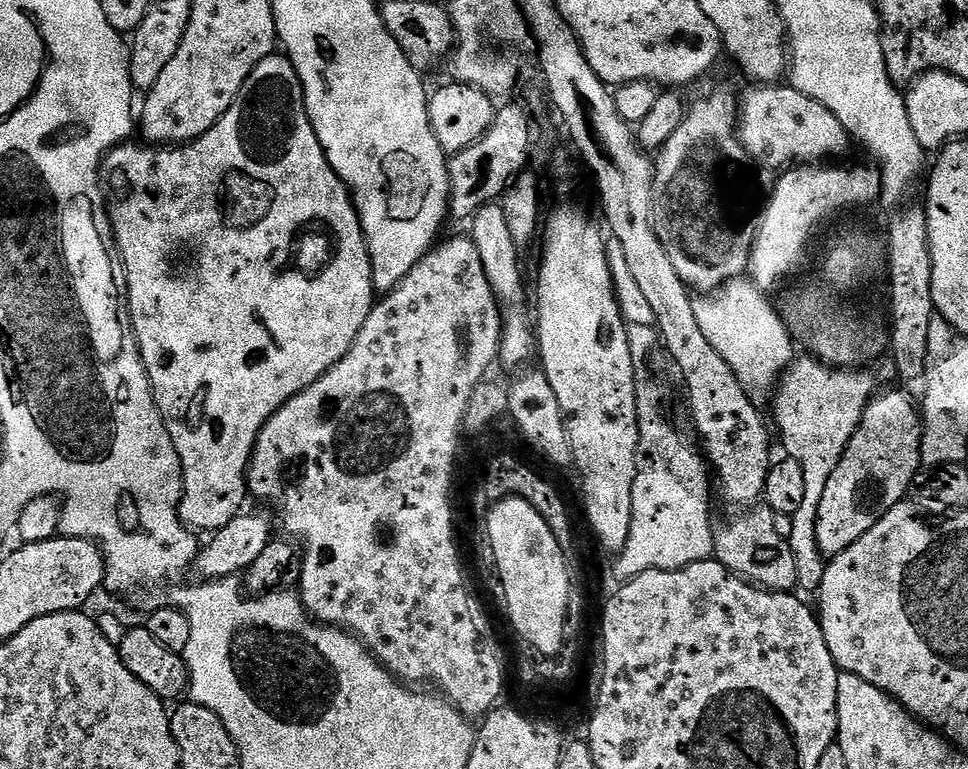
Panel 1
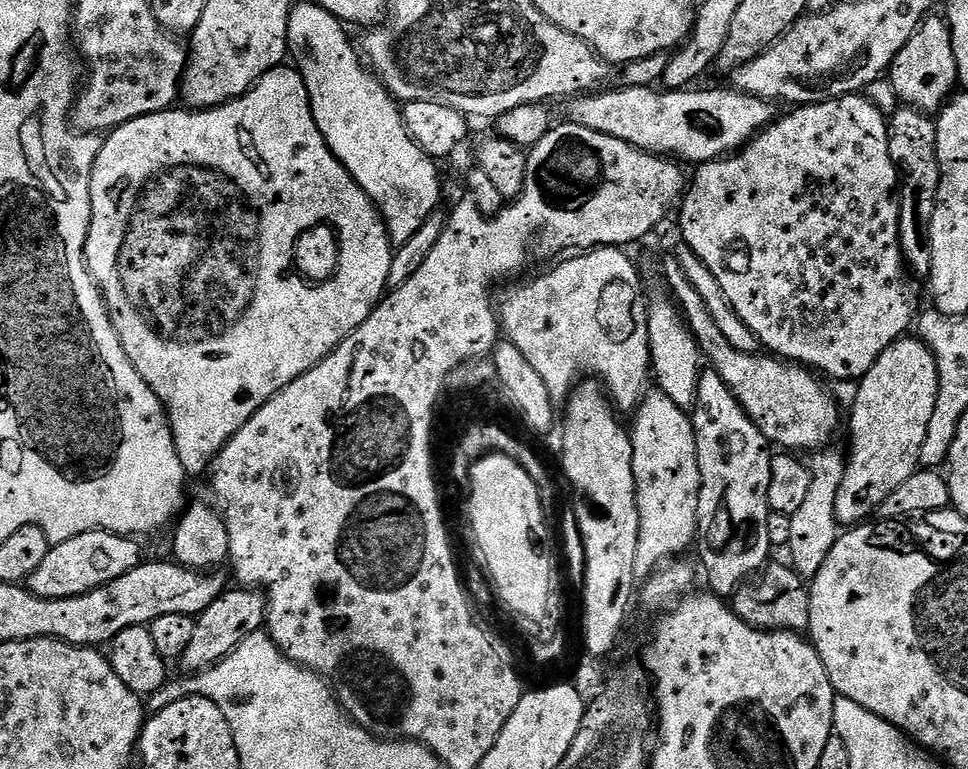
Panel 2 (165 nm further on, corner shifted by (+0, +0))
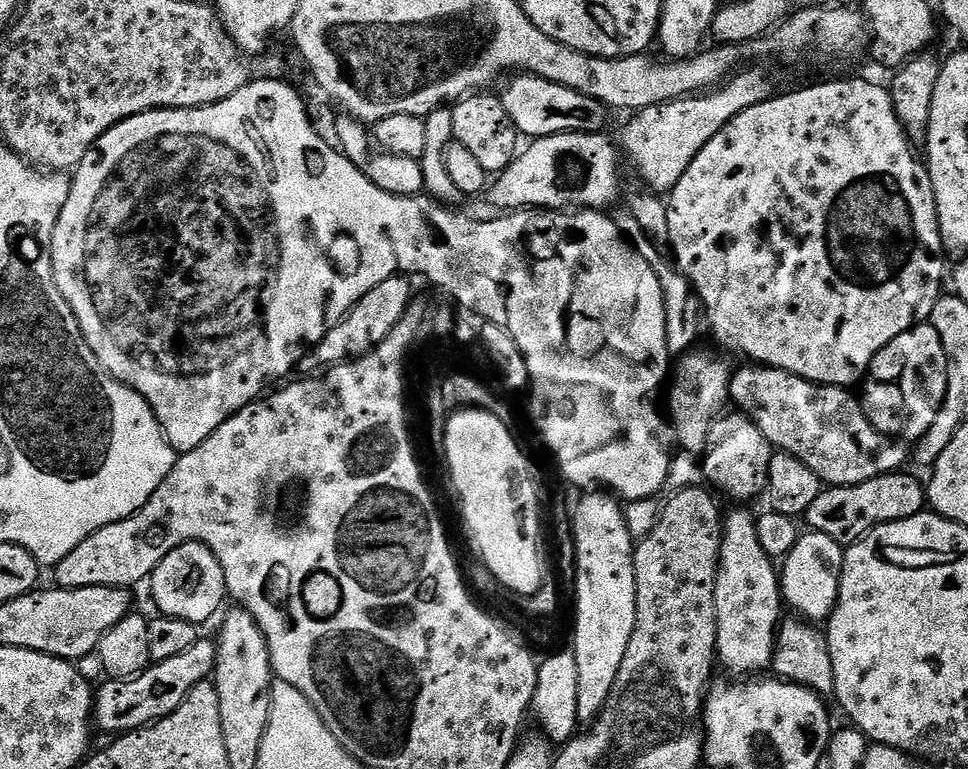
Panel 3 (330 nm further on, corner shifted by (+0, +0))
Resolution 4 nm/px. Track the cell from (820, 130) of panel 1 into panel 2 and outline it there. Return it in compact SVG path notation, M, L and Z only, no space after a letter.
M616 86L613 92L604 91L569 99L563 119L633 144L644 152L671 156L682 162L689 160L692 166L709 164L711 160L739 152L778 116L772 109L775 108L773 101L739 90L723 92L720 88L712 88L709 92L696 92Z

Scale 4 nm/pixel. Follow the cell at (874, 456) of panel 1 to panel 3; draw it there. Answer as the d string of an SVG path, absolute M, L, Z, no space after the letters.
M931 322L917 324L915 328L906 330L906 334L898 334L898 338L894 338L894 342L886 345L874 358L874 362L870 362L868 374L862 381L864 413L881 436L899 438L904 442L918 442L924 437L926 430L934 426L934 418L938 418L938 410L946 398L947 385L948 359L942 346L942 338L938 338L938 330L934 330Z

